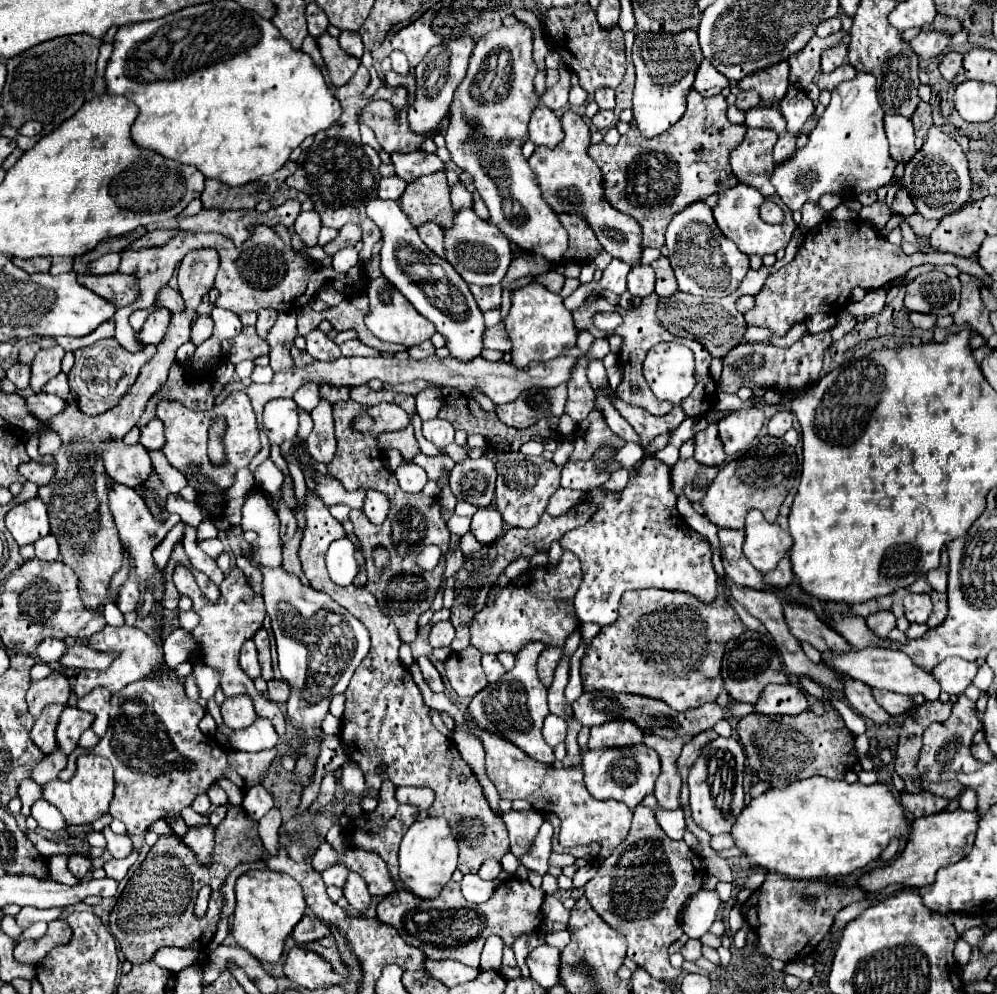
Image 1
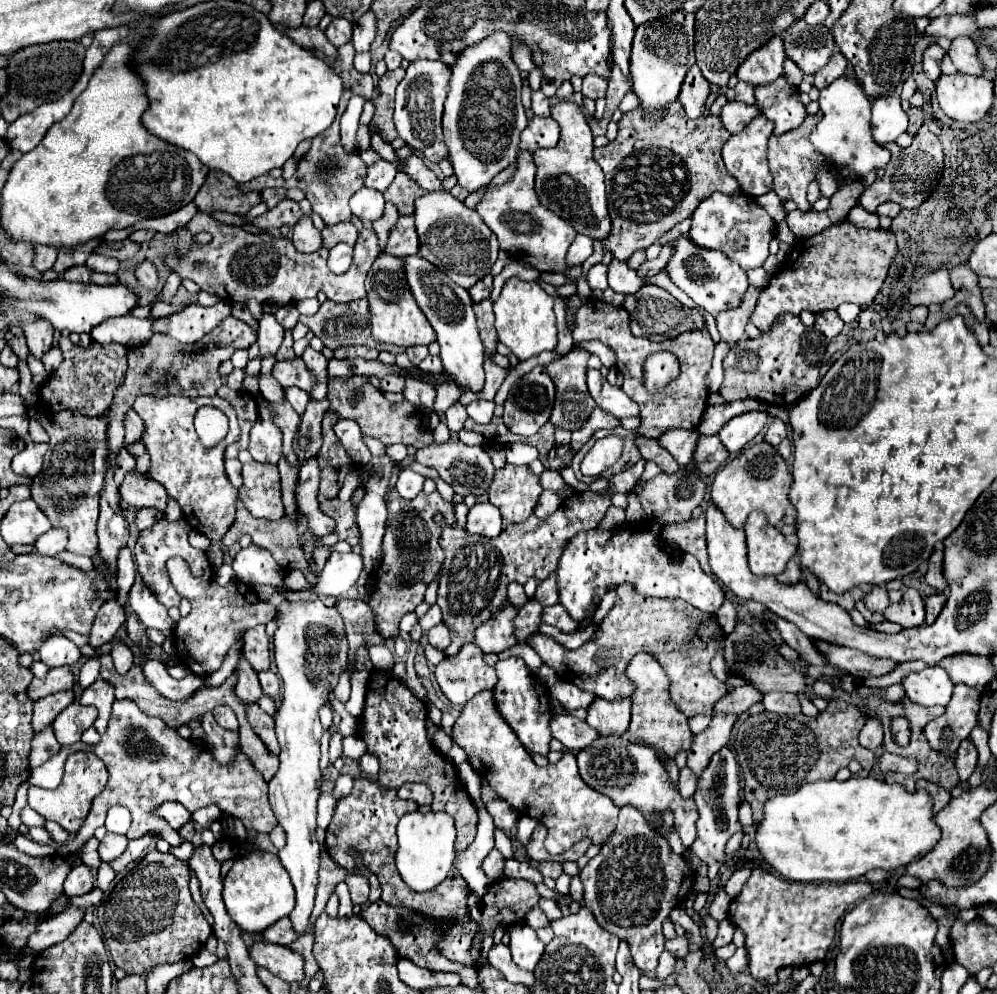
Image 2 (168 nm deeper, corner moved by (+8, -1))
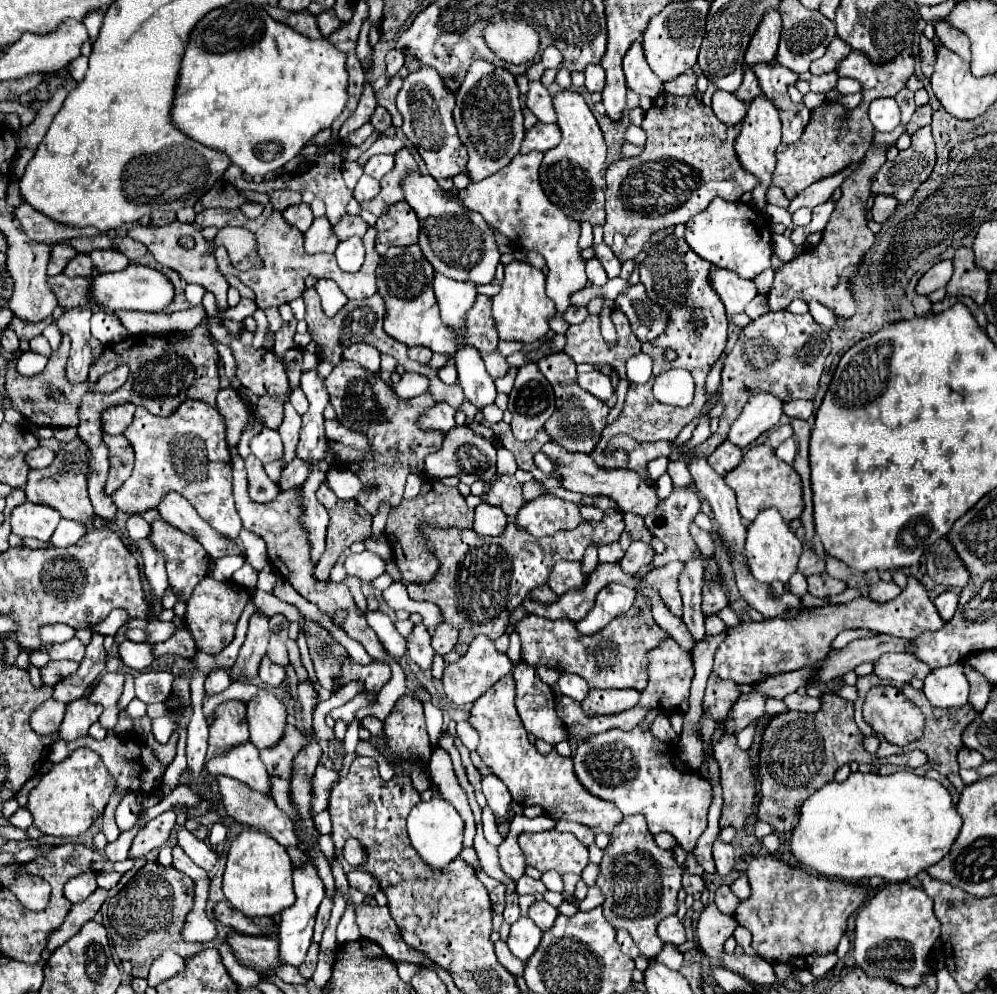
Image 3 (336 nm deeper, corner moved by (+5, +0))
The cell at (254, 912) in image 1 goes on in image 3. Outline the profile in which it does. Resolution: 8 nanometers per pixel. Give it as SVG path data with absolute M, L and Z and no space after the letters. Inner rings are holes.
M245 829L235 837L227 851L227 865L223 873L223 893L231 905L247 917L271 917L295 903L291 859L273 837L257 829Z

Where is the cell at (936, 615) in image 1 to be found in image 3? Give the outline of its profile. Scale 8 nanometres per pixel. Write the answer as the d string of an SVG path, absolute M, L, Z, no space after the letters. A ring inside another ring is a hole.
M945 591L941 593L937 599L935 599L935 607L941 615L943 621L951 621L951 617L955 615L955 609L957 609L957 603L959 603L959 591Z

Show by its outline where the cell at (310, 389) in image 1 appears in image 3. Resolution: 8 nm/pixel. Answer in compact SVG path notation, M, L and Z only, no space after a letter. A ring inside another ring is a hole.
M299 387L291 391L291 403L293 403L293 407L295 407L295 411L297 411L299 415L303 415L303 413L307 411L307 407L309 407L309 401L307 401L305 393L303 393Z

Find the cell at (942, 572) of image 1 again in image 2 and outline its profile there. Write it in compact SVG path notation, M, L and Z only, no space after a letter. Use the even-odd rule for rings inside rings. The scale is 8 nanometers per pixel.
M938 542L934 554L930 556L928 572L924 576L926 578L926 584L932 586L932 588L936 588L936 590L940 590L940 592L946 590L946 580L942 576L942 550L944 550L944 546L942 546L942 542Z

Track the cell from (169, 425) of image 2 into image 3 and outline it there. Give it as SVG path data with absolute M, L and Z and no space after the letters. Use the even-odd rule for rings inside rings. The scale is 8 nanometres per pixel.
M189 399L189 401L183 401L171 417L155 417L147 409L137 407L133 423L123 431L123 435L135 451L135 469L133 469L131 477L111 495L117 509L121 509L129 515L137 515L137 513L155 509L163 495L175 491L175 493L183 495L215 531L219 531L221 535L231 537L231 539L235 539L239 535L241 521L235 511L233 491L231 491L231 455L229 455L229 447L225 441L223 417L219 415L219 411L215 407L211 407L203 401Z

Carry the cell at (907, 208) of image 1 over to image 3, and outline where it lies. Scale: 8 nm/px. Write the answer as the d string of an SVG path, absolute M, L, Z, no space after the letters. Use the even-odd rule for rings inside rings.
M875 195L875 203L873 203L873 209L871 209L873 219L875 219L877 223L883 223L883 221L895 211L897 203L899 203L899 201L897 201L895 197L889 197L889 195Z

